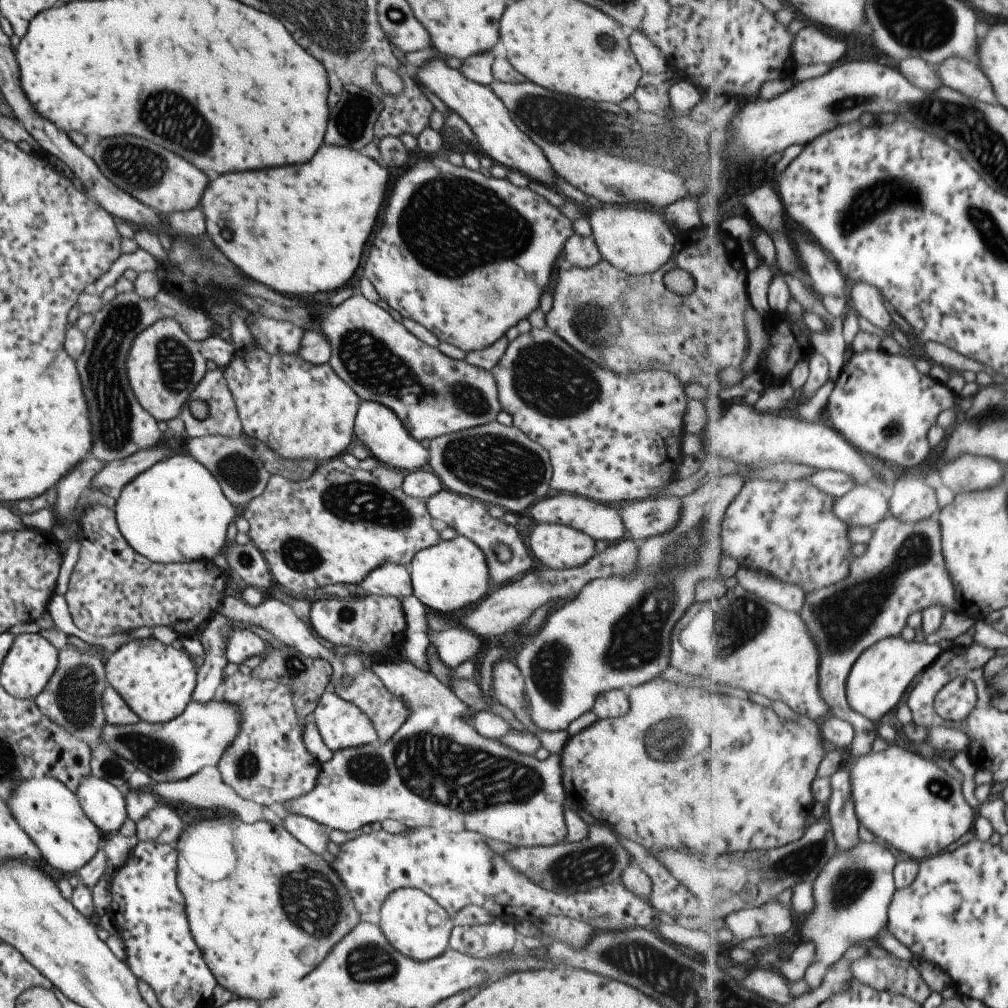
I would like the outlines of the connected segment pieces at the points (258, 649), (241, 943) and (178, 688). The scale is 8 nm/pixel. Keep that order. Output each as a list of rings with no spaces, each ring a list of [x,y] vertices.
[[[234,628],[226,643],[226,656],[229,662],[242,664],[252,656],[264,656],[268,646],[265,640],[252,628]]]
[[[226,815],[210,820],[202,819],[190,823],[187,827],[184,826],[184,828],[186,829],[183,830],[180,838],[174,844],[174,848],[177,852],[176,884],[184,897],[186,920],[188,920],[188,926],[196,941],[196,946],[200,949],[200,954],[214,975],[217,984],[224,986],[232,994],[236,994],[240,998],[252,998],[260,1004],[272,996],[282,995],[282,992],[288,988],[288,980],[302,980],[308,972],[312,972],[312,968],[322,964],[322,960],[328,956],[328,952],[348,932],[352,932],[352,928],[360,922],[360,912],[356,910],[348,888],[344,886],[344,882],[340,880],[329,862],[321,855],[306,848],[282,825],[276,825],[265,820],[245,823],[236,816]]]
[[[158,638],[129,640],[104,658],[107,684],[136,712],[140,721],[148,724],[166,724],[180,716],[192,698],[198,669],[192,656],[183,649],[177,650]]]

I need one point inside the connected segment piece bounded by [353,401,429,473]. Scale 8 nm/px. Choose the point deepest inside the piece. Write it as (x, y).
(383, 432)

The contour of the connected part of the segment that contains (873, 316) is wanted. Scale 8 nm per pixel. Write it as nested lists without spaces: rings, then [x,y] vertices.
[[[858,282],[851,295],[859,315],[874,323],[878,328],[889,330],[894,320],[890,310],[886,308],[884,302],[886,298],[884,298],[880,288],[876,288],[870,282]]]

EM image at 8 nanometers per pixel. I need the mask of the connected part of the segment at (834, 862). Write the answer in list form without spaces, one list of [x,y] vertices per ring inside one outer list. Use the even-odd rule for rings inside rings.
[[[879,839],[862,841],[856,850],[852,848],[848,852],[841,852],[836,858],[832,857],[830,864],[815,880],[818,908],[807,915],[802,930],[804,940],[812,940],[818,946],[816,962],[805,976],[810,990],[818,990],[824,984],[830,969],[846,956],[848,950],[876,940],[890,927],[891,904],[899,891],[895,870],[900,859],[885,843]]]

